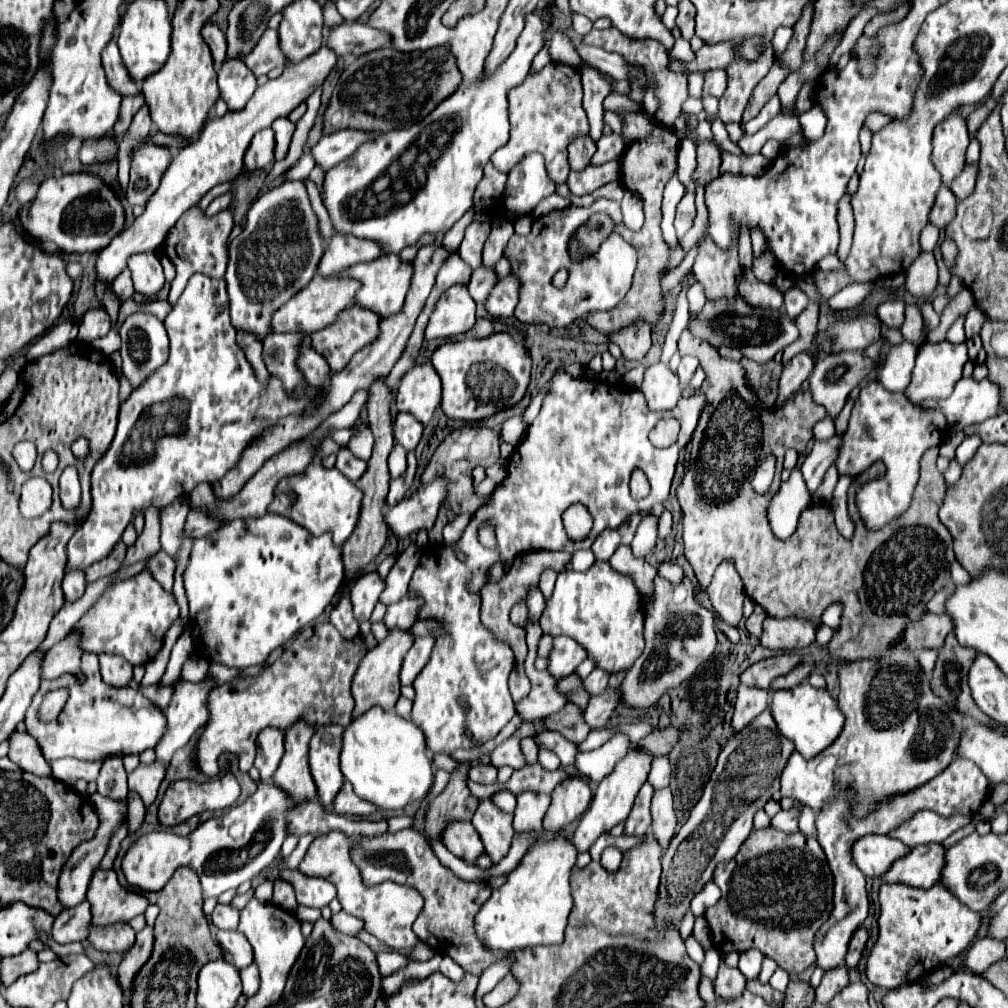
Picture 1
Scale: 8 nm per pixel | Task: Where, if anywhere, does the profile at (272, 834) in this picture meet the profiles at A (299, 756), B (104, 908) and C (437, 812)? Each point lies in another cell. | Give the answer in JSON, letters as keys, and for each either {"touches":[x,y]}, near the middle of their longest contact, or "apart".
{"A":{"touches":[284,792]},"B":{"touches":[137,890]},"C":"apart"}

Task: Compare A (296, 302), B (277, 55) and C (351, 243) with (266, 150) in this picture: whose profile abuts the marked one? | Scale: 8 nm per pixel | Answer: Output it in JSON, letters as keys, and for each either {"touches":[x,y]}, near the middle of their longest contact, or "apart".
{"A":"apart","B":"apart","C":"apart"}

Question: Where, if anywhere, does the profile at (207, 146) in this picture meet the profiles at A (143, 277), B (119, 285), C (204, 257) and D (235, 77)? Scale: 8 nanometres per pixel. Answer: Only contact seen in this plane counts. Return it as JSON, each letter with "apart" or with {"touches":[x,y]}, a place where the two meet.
{"A":{"touches":[138,253]},"B":{"touches":[117,276]},"C":{"touches":[176,223]},"D":{"touches":[245,104]}}

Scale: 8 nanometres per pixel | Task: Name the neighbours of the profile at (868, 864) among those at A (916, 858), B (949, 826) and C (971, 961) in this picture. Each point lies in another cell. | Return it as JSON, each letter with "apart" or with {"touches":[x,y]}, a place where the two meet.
{"A":{"touches":[896,860]},"B":{"touches":[899,840]},"C":"apart"}

